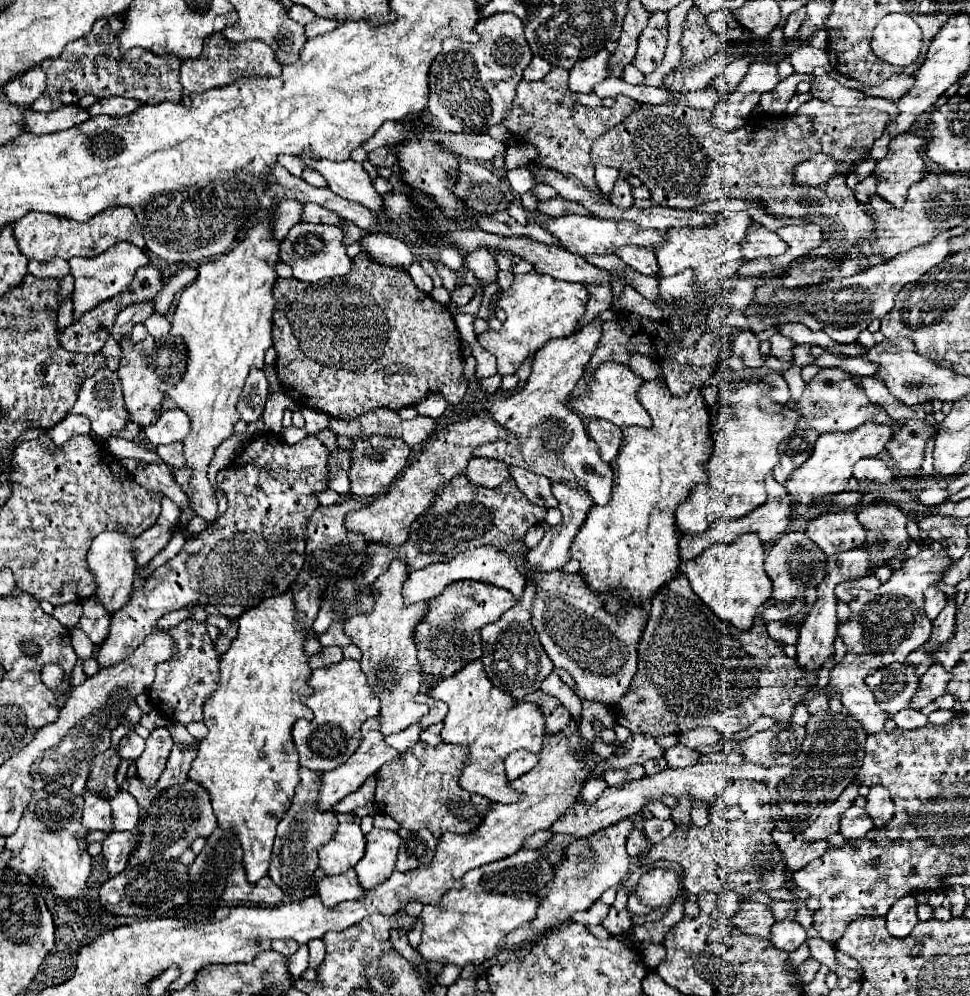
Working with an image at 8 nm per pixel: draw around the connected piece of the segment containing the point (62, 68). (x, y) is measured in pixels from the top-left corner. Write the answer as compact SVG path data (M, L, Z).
M102 18L98 20L90 34L70 42L64 48L60 58L48 58L40 66L46 72L46 90L44 96L58 98L64 104L78 102L84 94L94 94L98 98L106 96L126 96L136 98L142 104L160 104L164 100L180 102L182 86L178 80L180 58L176 56L156 56L144 48L132 48L124 56L118 50L116 32L122 28L120 18Z

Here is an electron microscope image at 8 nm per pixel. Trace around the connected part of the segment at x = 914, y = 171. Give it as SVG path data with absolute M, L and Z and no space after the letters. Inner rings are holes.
M904 132L890 140L888 156L876 164L874 174L880 180L876 192L896 208L904 206L908 188L928 176L922 148L924 138Z

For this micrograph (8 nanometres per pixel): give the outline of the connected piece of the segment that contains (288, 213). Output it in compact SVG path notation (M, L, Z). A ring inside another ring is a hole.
M294 198L280 202L280 212L278 212L276 224L274 224L274 230L276 230L276 232L274 232L274 238L276 238L276 240L282 240L282 238L288 234L288 230L290 230L294 224L300 222L302 208L304 208L304 204L302 204L302 202L296 202Z

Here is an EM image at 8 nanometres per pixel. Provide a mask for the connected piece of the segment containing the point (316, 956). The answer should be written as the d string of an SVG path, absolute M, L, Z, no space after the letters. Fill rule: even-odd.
M312 940L308 944L310 948L310 966L308 968L318 968L322 958L324 958L324 942L322 940Z

